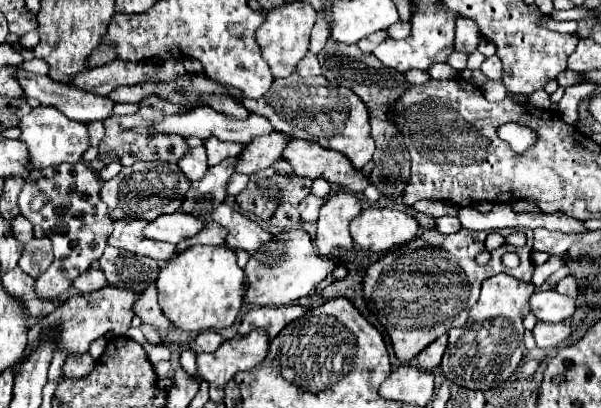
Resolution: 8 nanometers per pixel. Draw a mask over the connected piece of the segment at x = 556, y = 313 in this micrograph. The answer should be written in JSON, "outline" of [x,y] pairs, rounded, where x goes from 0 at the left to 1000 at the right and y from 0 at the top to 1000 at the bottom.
{"outline":[[[925,708],[899,713],[899,718],[885,723],[882,762],[892,767],[895,787],[928,792],[928,787],[942,787],[942,782],[948,782],[955,772],[958,738],[952,728],[945,728],[945,723],[928,718]]]}

